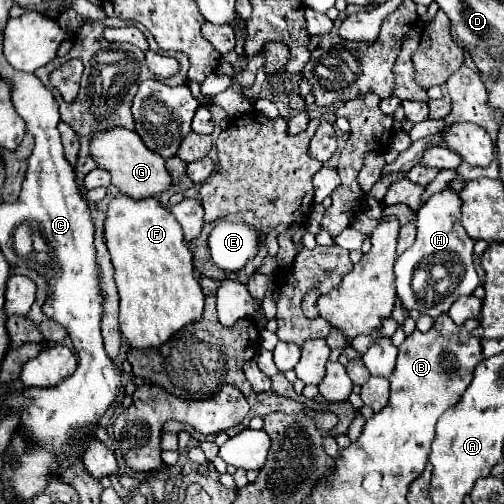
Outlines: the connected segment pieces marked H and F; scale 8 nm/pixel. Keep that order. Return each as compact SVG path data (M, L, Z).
M445 188L443 192L433 194L417 212L417 240L411 248L407 248L401 256L397 256L395 262L395 288L397 296L403 300L405 310L417 310L427 316L439 316L449 310L449 306L463 294L471 294L479 286L479 276L473 268L473 240L467 236L463 226L459 224L461 218L461 198L459 194Z
M115 198L107 208L105 240L119 290L119 330L133 350L159 350L175 332L201 320L203 292L193 274L193 256L171 212L155 198Z

